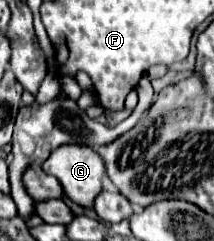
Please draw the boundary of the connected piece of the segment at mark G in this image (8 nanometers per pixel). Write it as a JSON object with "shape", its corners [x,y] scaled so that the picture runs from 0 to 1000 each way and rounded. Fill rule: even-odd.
{"shape":[[[364,593],[262,610],[196,676],[196,701],[290,759],[308,817],[393,859],[439,851],[495,710],[477,651],[430,610]]]}

